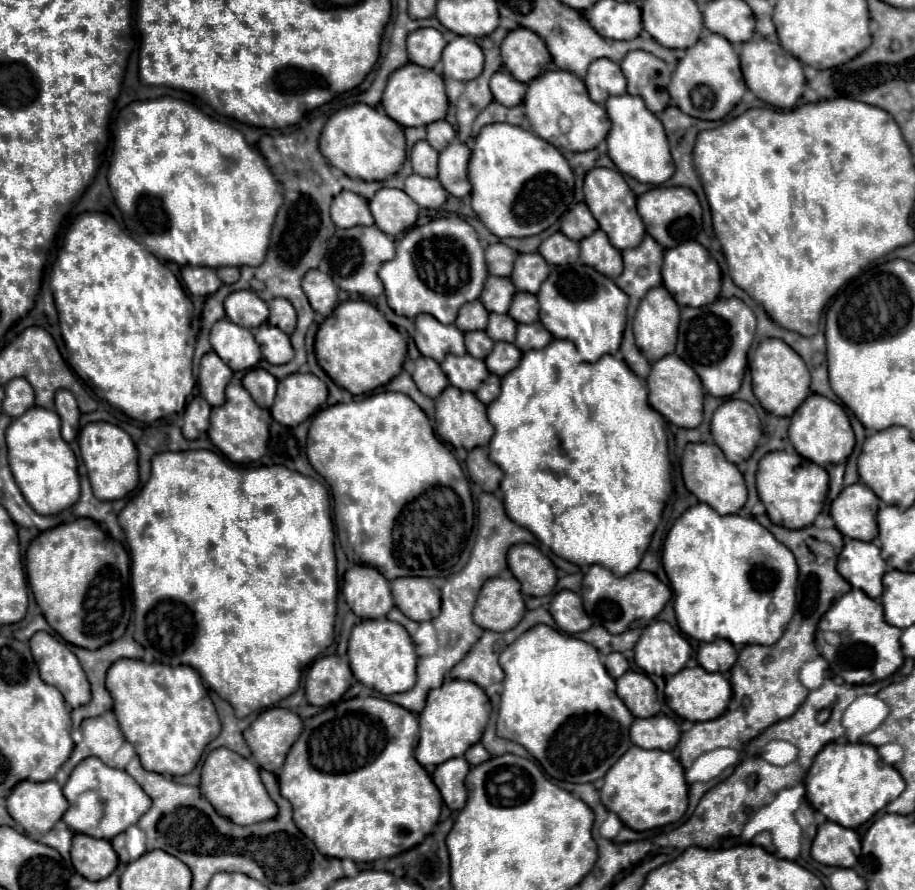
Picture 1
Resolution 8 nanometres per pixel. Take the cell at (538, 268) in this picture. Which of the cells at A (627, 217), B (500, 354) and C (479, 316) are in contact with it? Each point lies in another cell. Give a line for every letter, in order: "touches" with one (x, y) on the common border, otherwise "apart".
A: apart
B: apart
C: apart

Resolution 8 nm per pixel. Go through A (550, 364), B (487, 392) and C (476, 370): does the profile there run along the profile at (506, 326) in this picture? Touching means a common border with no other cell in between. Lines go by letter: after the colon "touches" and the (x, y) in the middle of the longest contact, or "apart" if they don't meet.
A: apart
B: apart
C: apart

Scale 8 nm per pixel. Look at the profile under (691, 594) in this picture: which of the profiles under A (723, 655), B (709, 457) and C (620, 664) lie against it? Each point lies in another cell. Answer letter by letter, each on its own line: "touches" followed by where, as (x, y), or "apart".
A: touches (722, 638)
B: touches (716, 510)
C: apart

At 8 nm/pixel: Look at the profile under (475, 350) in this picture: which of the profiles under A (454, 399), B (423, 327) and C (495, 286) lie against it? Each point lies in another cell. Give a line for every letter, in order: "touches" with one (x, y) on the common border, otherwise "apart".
A: apart
B: touches (464, 342)
C: apart

